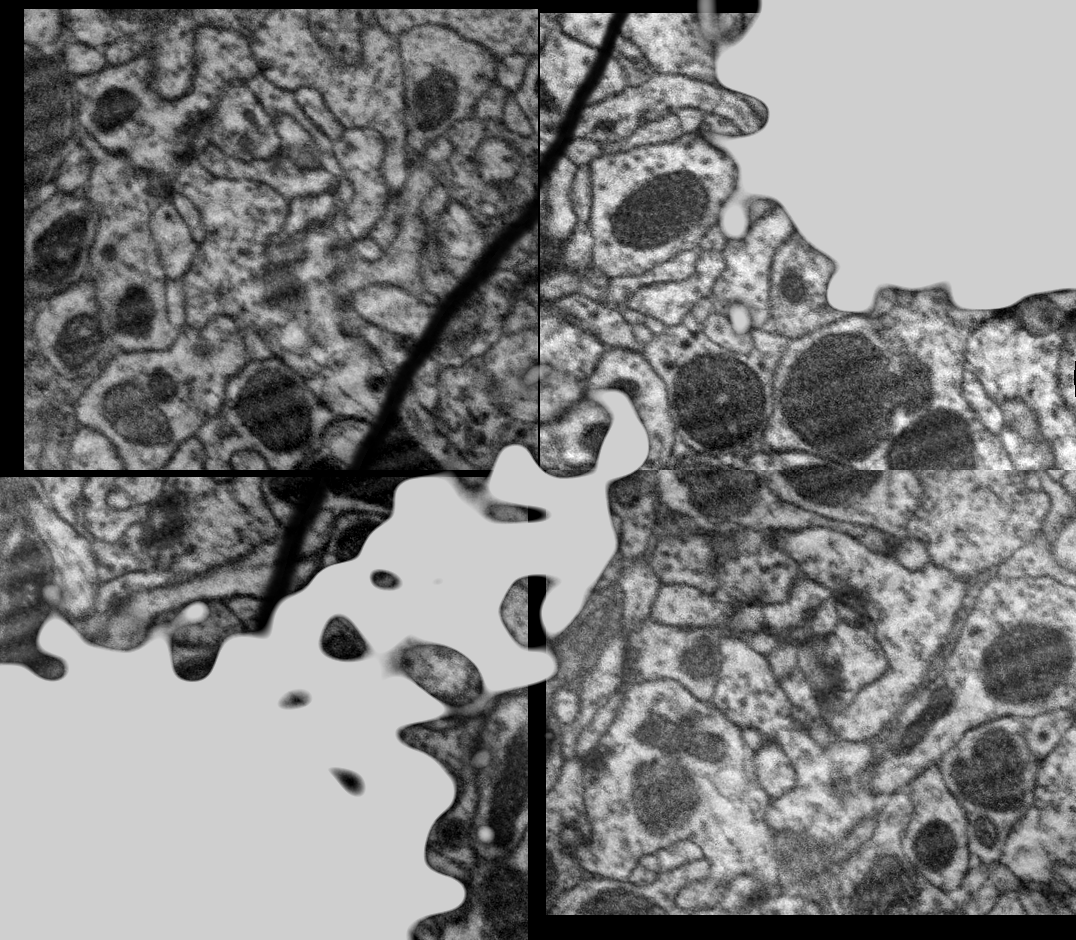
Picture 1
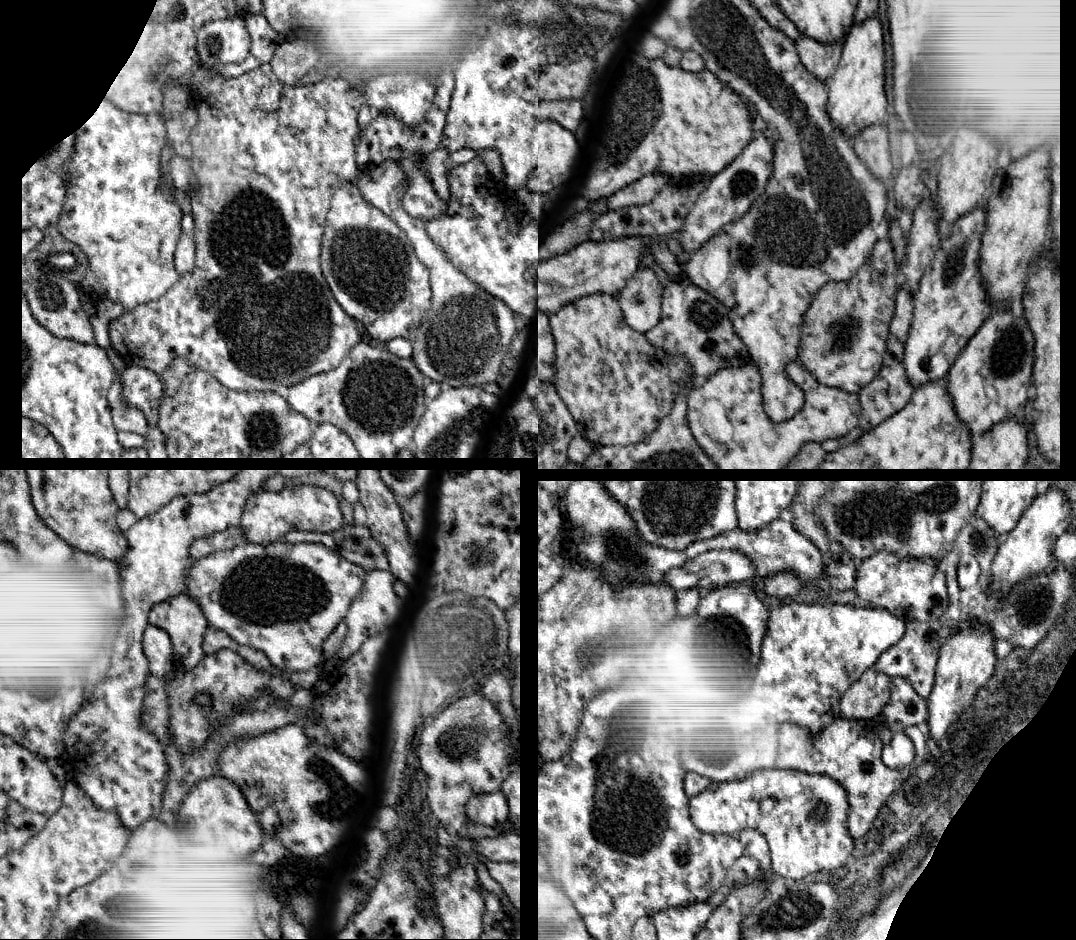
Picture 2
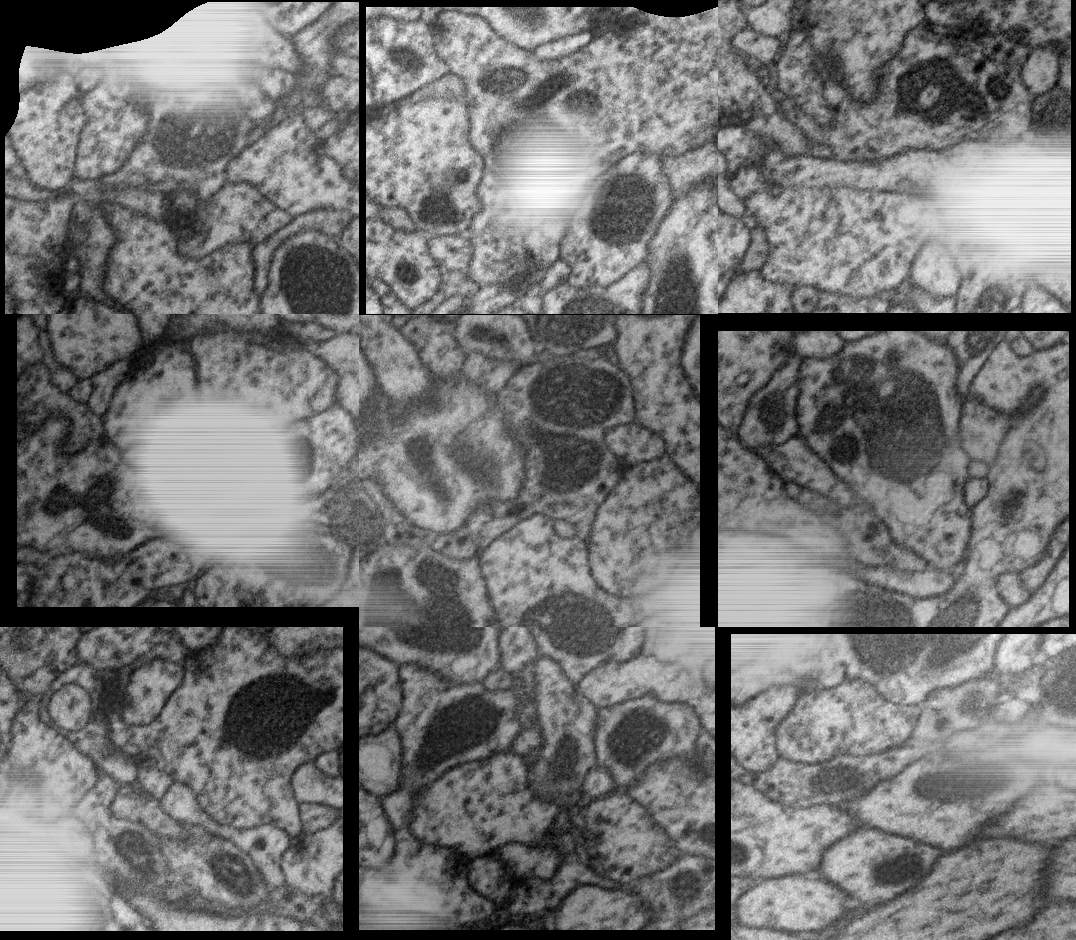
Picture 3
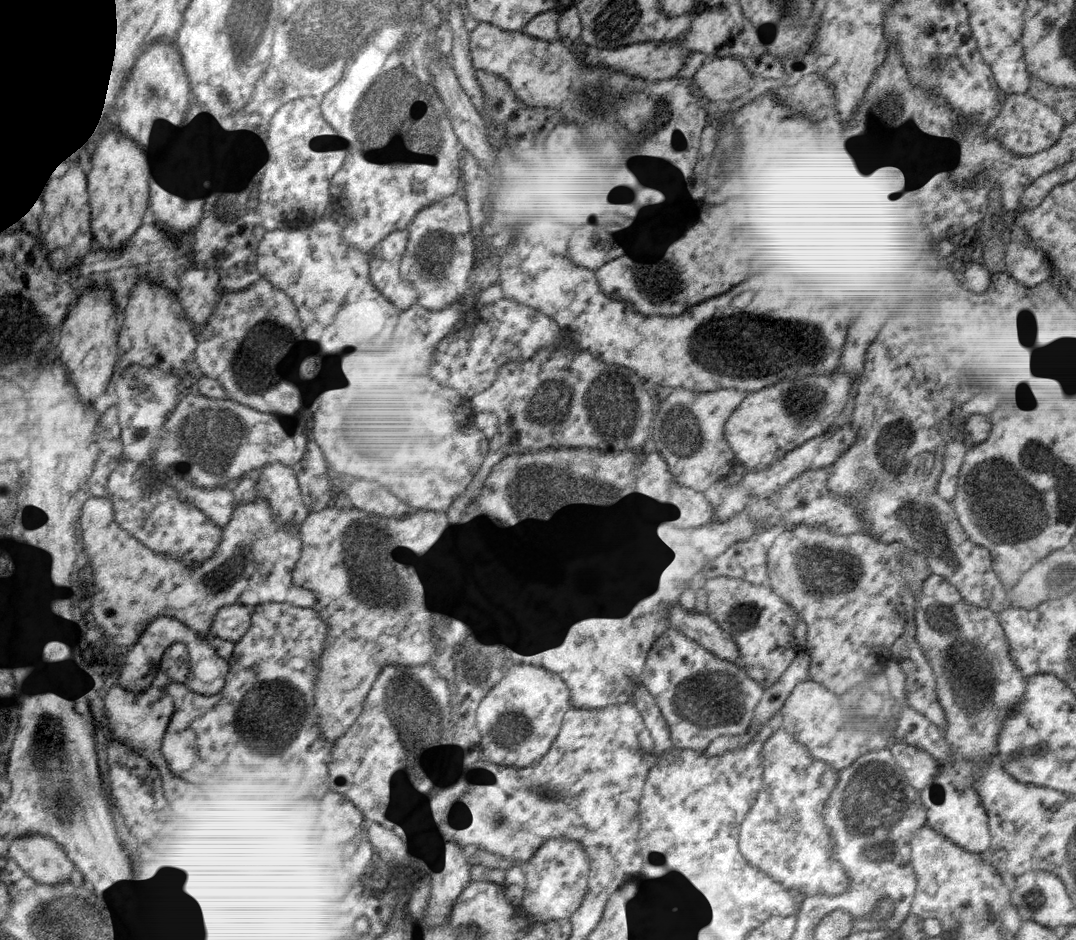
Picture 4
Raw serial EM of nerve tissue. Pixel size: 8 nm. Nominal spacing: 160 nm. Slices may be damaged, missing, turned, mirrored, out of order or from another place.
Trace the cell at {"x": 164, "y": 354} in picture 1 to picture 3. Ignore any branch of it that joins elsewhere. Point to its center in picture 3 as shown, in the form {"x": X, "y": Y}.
{"x": 312, "y": 864}

